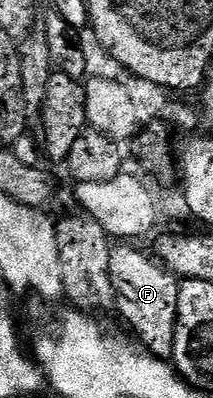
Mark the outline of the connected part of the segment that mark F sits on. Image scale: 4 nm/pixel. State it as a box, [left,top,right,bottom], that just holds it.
[108,245,181,361]

